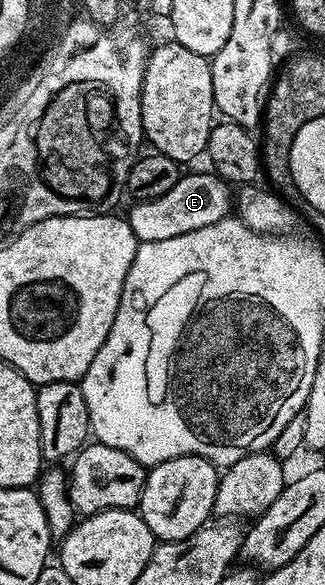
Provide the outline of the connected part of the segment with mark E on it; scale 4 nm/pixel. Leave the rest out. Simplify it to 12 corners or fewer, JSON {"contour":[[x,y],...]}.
{"contour":[[207,172],[180,175],[161,198],[132,203],[141,242],[228,219],[232,189]]}

